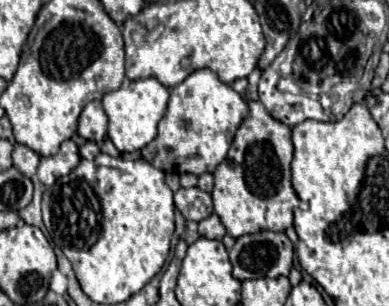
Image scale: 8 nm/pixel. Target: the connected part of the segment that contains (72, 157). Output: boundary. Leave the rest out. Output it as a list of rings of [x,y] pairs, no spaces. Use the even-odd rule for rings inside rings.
[[[68,139],[60,145],[60,151],[52,157],[44,157],[40,161],[40,167],[38,167],[38,179],[50,187],[58,177],[64,177],[68,175],[76,165],[80,163],[80,153],[78,153],[78,145]]]

